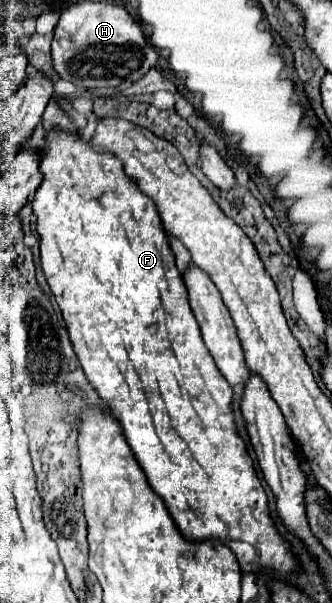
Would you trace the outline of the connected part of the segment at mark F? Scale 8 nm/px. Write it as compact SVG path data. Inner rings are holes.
M50 129L44 135L42 145L38 145L38 153L40 153L40 173L44 175L44 179L42 179L40 187L36 189L36 193L34 193L30 203L32 203L32 211L36 215L36 233L40 235L40 259L42 259L44 277L46 277L46 281L48 281L48 285L50 285L54 297L56 297L56 303L58 303L60 311L62 311L66 329L70 333L70 341L74 345L74 351L76 351L82 367L84 367L84 373L86 373L88 381L98 391L102 401L106 401L106 405L110 407L112 415L118 417L118 421L120 421L120 425L124 429L126 441L132 447L140 467L144 469L150 487L164 499L174 523L178 525L178 529L182 531L184 537L188 537L192 541L218 537L220 541L224 541L234 551L234 555L238 557L238 563L242 565L242 569L250 571L250 573L254 573L254 571L258 571L262 567L270 567L270 569L278 569L278 571L298 571L298 561L294 559L294 555L290 551L290 545L278 535L278 531L276 531L276 527L274 527L274 523L272 523L272 519L268 515L266 493L262 489L260 479L256 477L256 471L252 467L252 459L250 459L250 455L246 451L246 445L240 439L240 435L236 433L236 425L234 425L234 417L232 417L232 409L230 409L230 401L232 401L230 385L244 383L248 379L250 369L246 367L244 351L240 349L240 341L236 337L236 329L232 325L232 317L230 317L230 313L228 313L228 309L226 309L226 305L224 305L224 301L220 297L220 291L216 289L216 285L212 283L208 273L204 273L194 263L190 263L184 273L178 271L174 253L172 253L170 243L166 239L166 233L164 233L164 227L162 227L162 221L158 217L154 201L148 195L142 193L142 189L138 187L138 183L132 177L128 177L124 173L124 165L122 165L122 161L116 155L94 151L92 145L90 145L90 139L82 139L78 135L72 135L72 133L60 131L60 129Z

